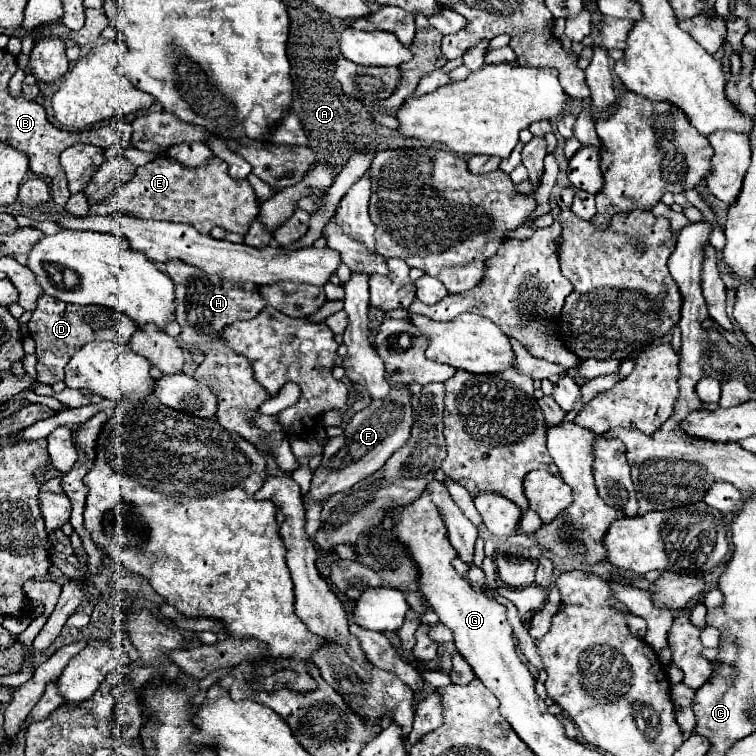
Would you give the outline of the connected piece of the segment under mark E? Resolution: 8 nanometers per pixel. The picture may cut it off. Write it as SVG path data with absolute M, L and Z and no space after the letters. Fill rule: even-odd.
M170 156L156 158L144 166L138 166L132 182L122 184L110 200L90 206L90 214L116 214L130 212L136 218L148 220L168 220L186 222L194 226L200 234L208 234L214 226L236 232L240 236L248 234L250 222L260 212L256 196L248 180L232 180L228 176L228 164L220 158L212 158L210 164L200 168L184 168Z

